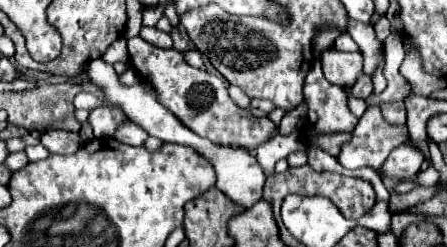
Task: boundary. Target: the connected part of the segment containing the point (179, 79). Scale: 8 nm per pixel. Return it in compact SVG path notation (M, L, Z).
M141 37L127 39L129 61L143 81L151 83L157 89L157 99L163 107L167 107L183 125L195 131L201 137L207 137L213 143L233 145L243 149L253 149L259 143L271 139L275 131L275 123L269 117L253 117L247 109L237 107L227 95L225 79L211 75L203 69L195 69L187 65L179 51L175 49L159 49L147 43Z

